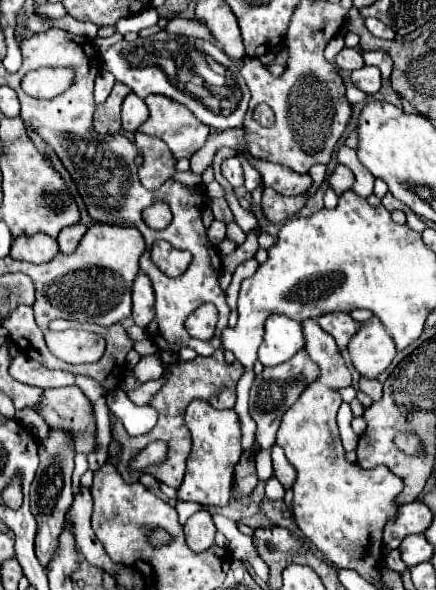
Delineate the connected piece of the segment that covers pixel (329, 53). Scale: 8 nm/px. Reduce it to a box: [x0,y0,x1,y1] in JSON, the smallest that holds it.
[324,35,345,63]

